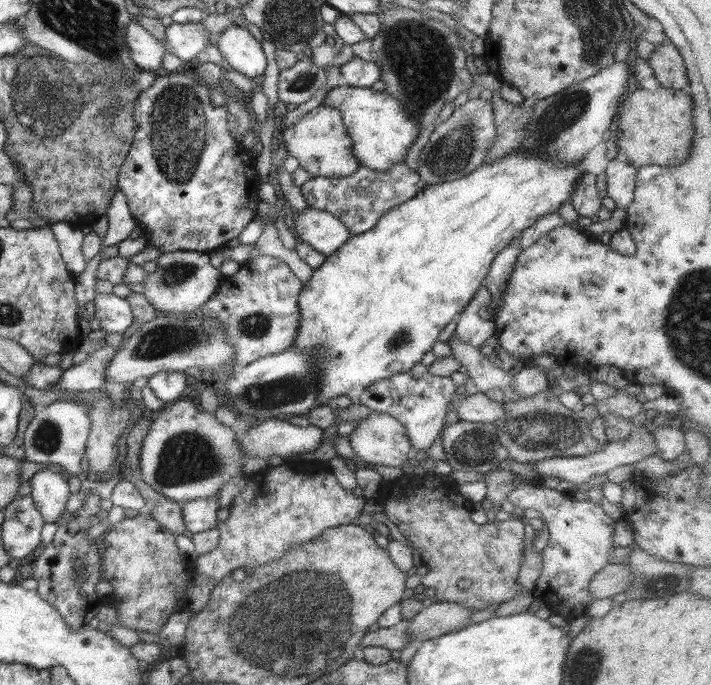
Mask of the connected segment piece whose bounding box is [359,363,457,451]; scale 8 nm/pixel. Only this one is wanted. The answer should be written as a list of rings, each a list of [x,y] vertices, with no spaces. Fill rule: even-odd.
[[[417,363],[411,370],[395,374],[389,378],[375,381],[364,388],[359,396],[360,404],[371,411],[387,413],[396,418],[404,427],[413,450],[427,450],[437,434],[444,427],[443,420],[447,414],[448,402],[456,396],[456,384],[451,377],[431,375],[428,367]]]

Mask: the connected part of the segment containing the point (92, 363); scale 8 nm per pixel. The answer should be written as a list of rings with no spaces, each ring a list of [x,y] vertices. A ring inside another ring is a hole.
[[[103,346],[77,365],[61,371],[56,388],[67,391],[96,390],[103,387],[104,366],[117,348]]]

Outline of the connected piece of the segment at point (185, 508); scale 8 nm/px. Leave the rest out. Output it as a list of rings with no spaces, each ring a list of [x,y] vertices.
[[[219,492],[205,498],[188,500],[181,505],[186,530],[195,534],[216,526],[219,522],[217,510],[220,508],[217,503],[218,496]]]

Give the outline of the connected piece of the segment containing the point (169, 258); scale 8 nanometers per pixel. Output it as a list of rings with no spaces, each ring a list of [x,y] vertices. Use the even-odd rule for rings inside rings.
[[[176,251],[161,254],[155,260],[157,270],[145,274],[143,296],[156,310],[157,314],[188,316],[197,313],[197,308],[205,304],[222,275],[218,268],[209,263],[206,253]]]

